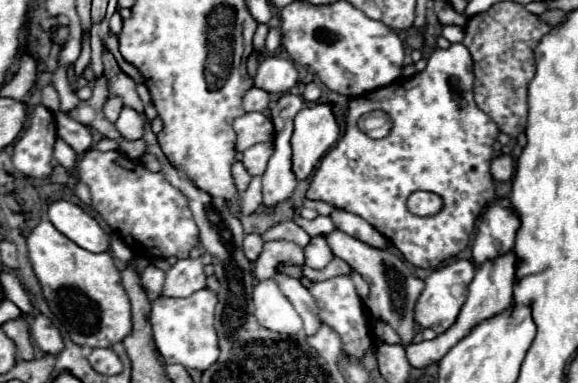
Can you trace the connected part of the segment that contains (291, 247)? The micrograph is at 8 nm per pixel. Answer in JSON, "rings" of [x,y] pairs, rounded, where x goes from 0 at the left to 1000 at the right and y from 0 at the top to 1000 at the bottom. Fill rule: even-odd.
{"rings":[[[497,627],[458,632],[452,668],[438,689],[438,715],[445,731],[469,726],[486,695],[524,695],[524,648]]]}

